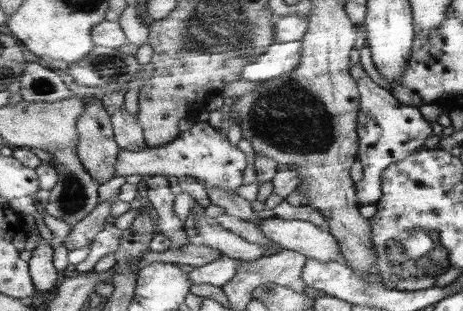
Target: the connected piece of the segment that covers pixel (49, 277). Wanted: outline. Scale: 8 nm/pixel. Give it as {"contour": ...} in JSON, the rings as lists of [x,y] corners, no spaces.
{"contour":[[[43,239],[32,251],[28,268],[35,290],[40,293],[53,291],[60,281],[61,273],[54,268],[52,246],[48,246],[46,239]]]}

